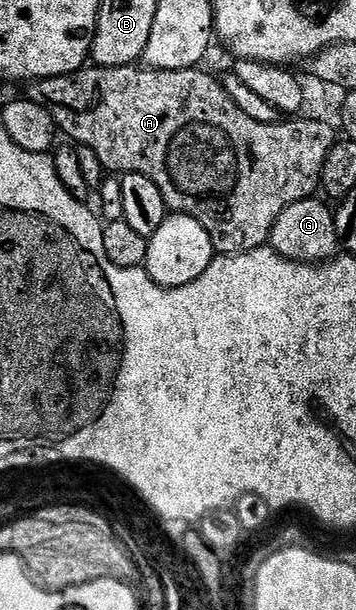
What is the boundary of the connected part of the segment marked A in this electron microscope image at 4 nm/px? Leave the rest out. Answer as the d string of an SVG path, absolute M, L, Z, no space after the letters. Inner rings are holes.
M118 65L112 69L102 67L84 67L66 82L67 85L67 133L72 142L80 146L87 146L96 152L97 159L103 164L108 174L136 173L148 176L160 188L168 210L172 214L191 216L201 223L209 233L212 247L216 254L230 255L232 253L248 253L254 249L262 249L272 240L276 232L276 225L281 213L291 204L299 200L314 198L320 188L322 168L325 167L326 156L337 142L337 133L331 130L332 126L321 121L306 121L304 119L283 119L278 124L259 123L252 114L242 109L229 94L223 90L223 85L215 77L202 73L202 68L194 69L149 69L135 65Z

